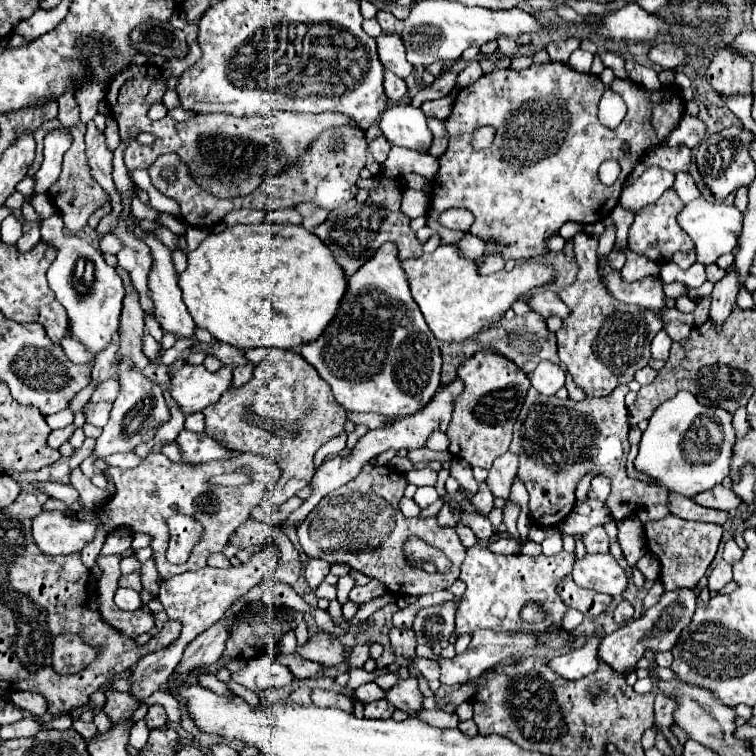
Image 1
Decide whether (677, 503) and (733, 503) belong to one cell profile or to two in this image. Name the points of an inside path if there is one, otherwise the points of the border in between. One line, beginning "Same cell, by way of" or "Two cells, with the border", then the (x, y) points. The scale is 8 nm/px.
Two cells, with the border (694, 499), (698, 504), (701, 504), (706, 508), (723, 510), (729, 512), (731, 515)

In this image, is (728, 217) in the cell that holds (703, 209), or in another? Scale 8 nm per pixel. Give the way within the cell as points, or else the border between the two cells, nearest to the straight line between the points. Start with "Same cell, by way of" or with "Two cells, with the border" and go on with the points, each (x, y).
Same cell, by way of (715, 219)

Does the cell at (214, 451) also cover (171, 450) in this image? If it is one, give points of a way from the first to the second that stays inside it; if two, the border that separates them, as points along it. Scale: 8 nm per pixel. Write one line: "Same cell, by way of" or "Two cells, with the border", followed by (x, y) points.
Two cells, with the border (176, 441), (177, 445), (181, 448), (181, 453), (183, 457), (188, 462), (192, 461), (193, 463), (197, 463)

